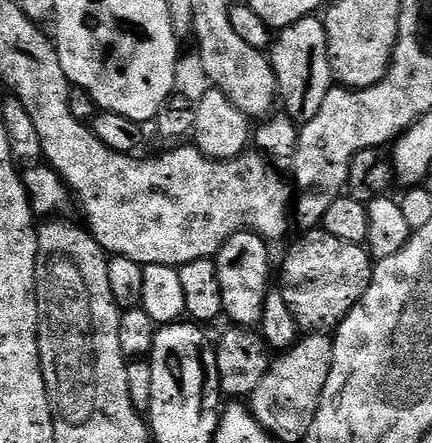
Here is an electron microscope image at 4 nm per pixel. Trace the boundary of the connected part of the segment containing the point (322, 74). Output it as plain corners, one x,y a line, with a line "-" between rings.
316,16
303,18
298,20
298,24
290,24
284,30
279,31
270,46
270,61
272,71
276,73
276,88
279,101
282,103
283,113
291,116
298,124
314,120
314,116
318,116
326,96
334,88
330,52
328,51
328,37
323,21

